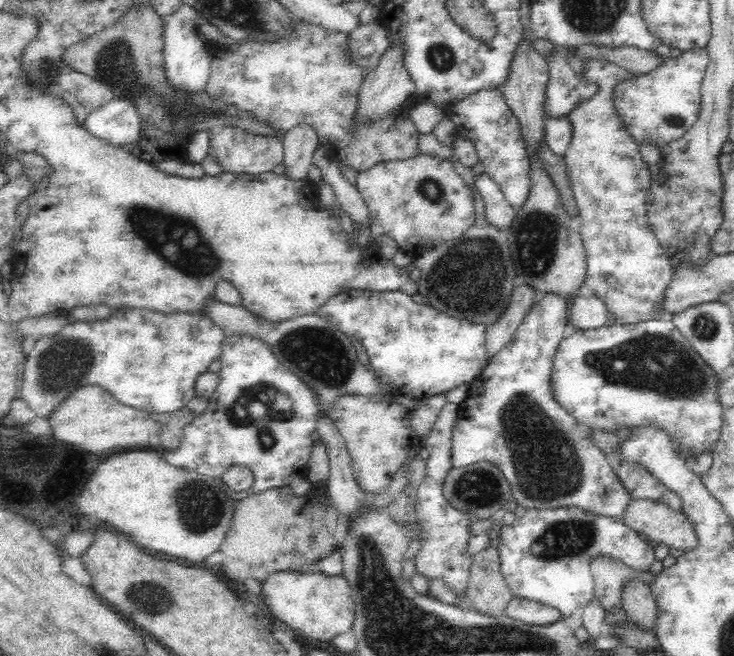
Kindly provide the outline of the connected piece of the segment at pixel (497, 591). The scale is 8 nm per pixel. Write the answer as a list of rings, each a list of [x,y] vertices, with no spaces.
[[[488,546],[474,556],[466,596],[474,604],[476,612],[488,614],[492,618],[506,614],[506,606],[514,598],[514,594],[510,594],[504,576],[500,574],[498,548]]]

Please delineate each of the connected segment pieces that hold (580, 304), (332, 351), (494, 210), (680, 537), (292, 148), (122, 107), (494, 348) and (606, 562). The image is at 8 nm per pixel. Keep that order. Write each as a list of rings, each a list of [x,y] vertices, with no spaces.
[[[576,294],[570,306],[568,324],[572,324],[576,330],[594,330],[606,324],[606,316],[608,316],[608,308],[598,296]]]
[[[210,298],[204,302],[204,310],[206,314],[224,330],[226,336],[230,334],[242,334],[242,336],[258,336],[262,338],[268,348],[272,350],[272,354],[282,362],[282,366],[290,372],[294,372],[306,386],[310,384],[310,388],[318,394],[318,404],[320,404],[320,418],[318,418],[318,442],[322,442],[328,450],[330,456],[330,476],[328,480],[328,502],[336,508],[338,512],[338,524],[344,524],[346,530],[350,528],[350,524],[362,514],[362,510],[366,508],[388,508],[388,504],[394,504],[398,496],[402,496],[408,478],[408,466],[412,460],[412,454],[406,458],[402,470],[392,478],[392,482],[380,492],[366,492],[358,486],[354,474],[352,474],[352,466],[350,466],[350,454],[346,452],[346,442],[340,436],[340,428],[336,422],[330,422],[326,418],[326,410],[332,406],[332,402],[342,396],[342,394],[364,394],[364,396],[392,396],[392,392],[386,392],[380,382],[376,380],[374,372],[370,372],[360,360],[358,354],[354,350],[352,338],[346,336],[344,332],[340,332],[336,326],[332,326],[330,322],[326,322],[324,318],[316,316],[316,314],[308,314],[308,316],[300,316],[294,320],[286,320],[286,322],[264,322],[260,320],[256,314],[248,312],[244,306],[236,306],[236,304],[224,304],[216,298]]]
[[[476,168],[476,178],[474,178],[474,184],[480,192],[480,196],[484,198],[484,206],[486,206],[486,220],[496,226],[498,230],[510,230],[518,210],[510,208],[508,206],[508,200],[504,198],[502,190],[500,190],[500,184],[496,184],[484,170]]]
[[[632,500],[622,520],[646,536],[652,544],[666,544],[670,550],[682,550],[684,554],[696,550],[698,538],[696,530],[684,510],[676,512],[664,502],[656,500]]]
[[[298,124],[284,134],[284,166],[290,180],[302,180],[312,166],[312,154],[320,146],[316,130],[310,124]]]
[[[116,96],[104,108],[92,112],[86,118],[84,128],[88,130],[88,134],[100,138],[102,142],[124,148],[136,144],[142,136],[140,110],[136,102]]]
[[[520,284],[512,290],[512,298],[508,302],[508,308],[502,312],[502,316],[488,326],[486,330],[486,352],[488,356],[496,356],[508,342],[512,342],[516,330],[524,322],[526,314],[534,306],[534,294],[536,290],[528,284]]]
[[[610,556],[594,558],[590,568],[592,568],[594,586],[596,586],[596,598],[608,614],[616,608],[622,608],[622,592],[628,582],[632,582],[632,580],[644,582],[648,588],[652,588],[654,580],[656,580],[656,574],[636,572]]]

